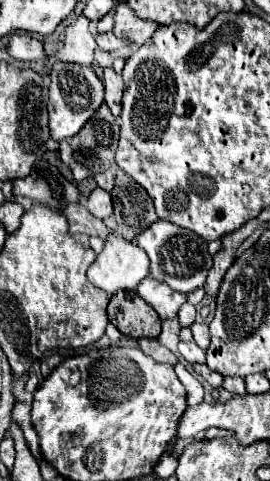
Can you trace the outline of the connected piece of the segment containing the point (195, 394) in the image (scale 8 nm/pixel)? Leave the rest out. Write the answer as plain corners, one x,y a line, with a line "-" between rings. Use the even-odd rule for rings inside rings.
180,362
174,364
174,370
176,370
178,380
184,384
184,388
186,388
186,392
188,392
188,404
190,404
190,406
200,404
200,402
204,400
204,388
202,388
202,384
200,384

